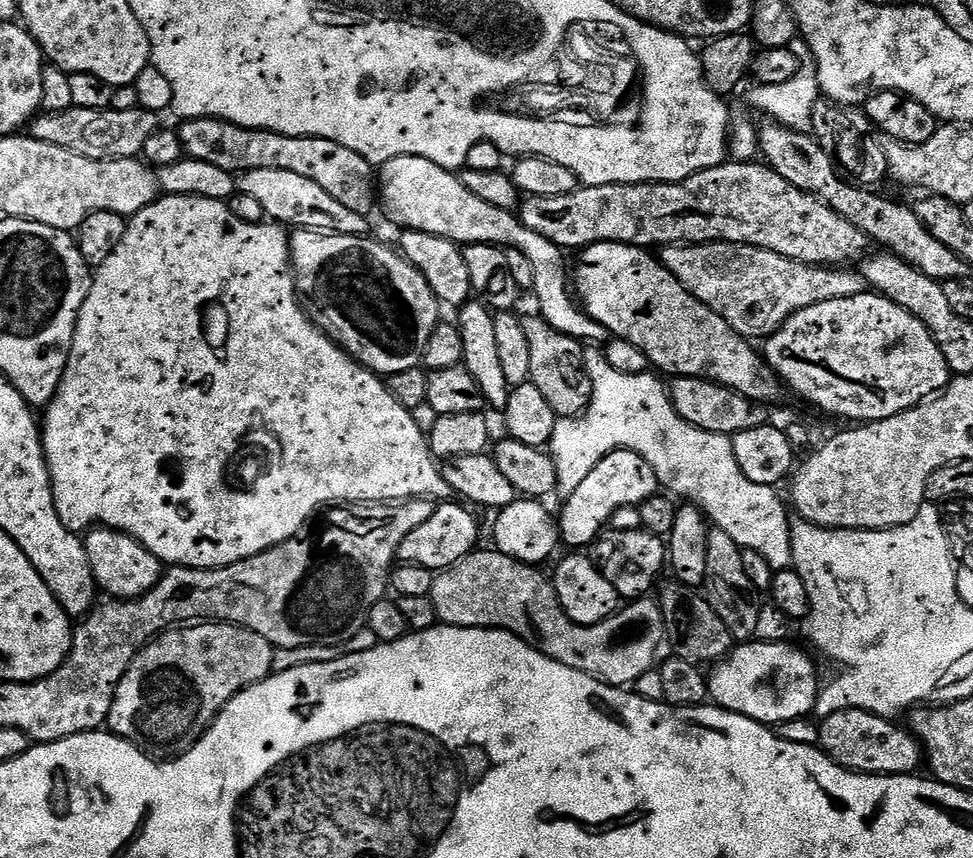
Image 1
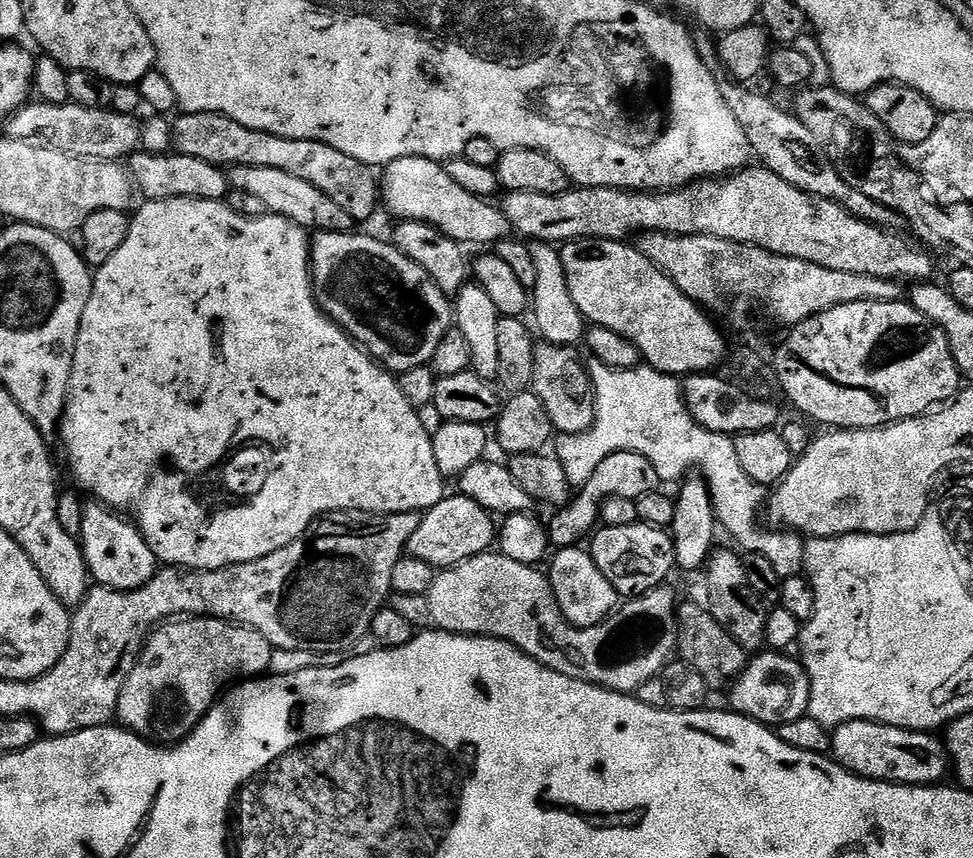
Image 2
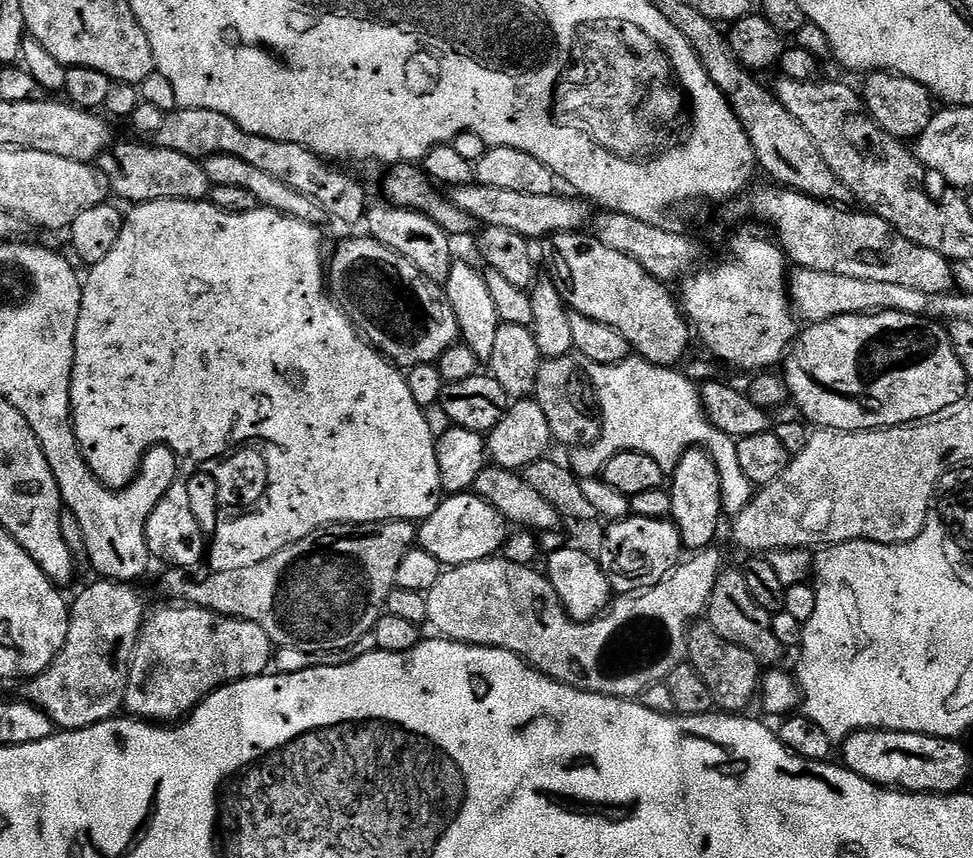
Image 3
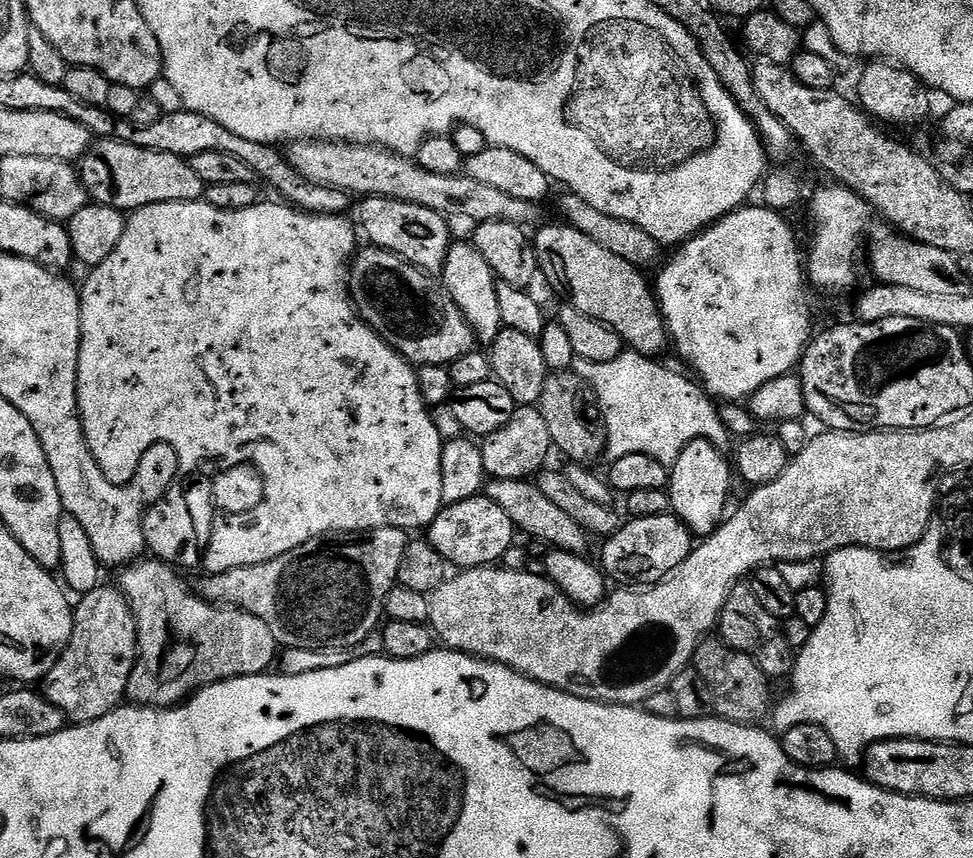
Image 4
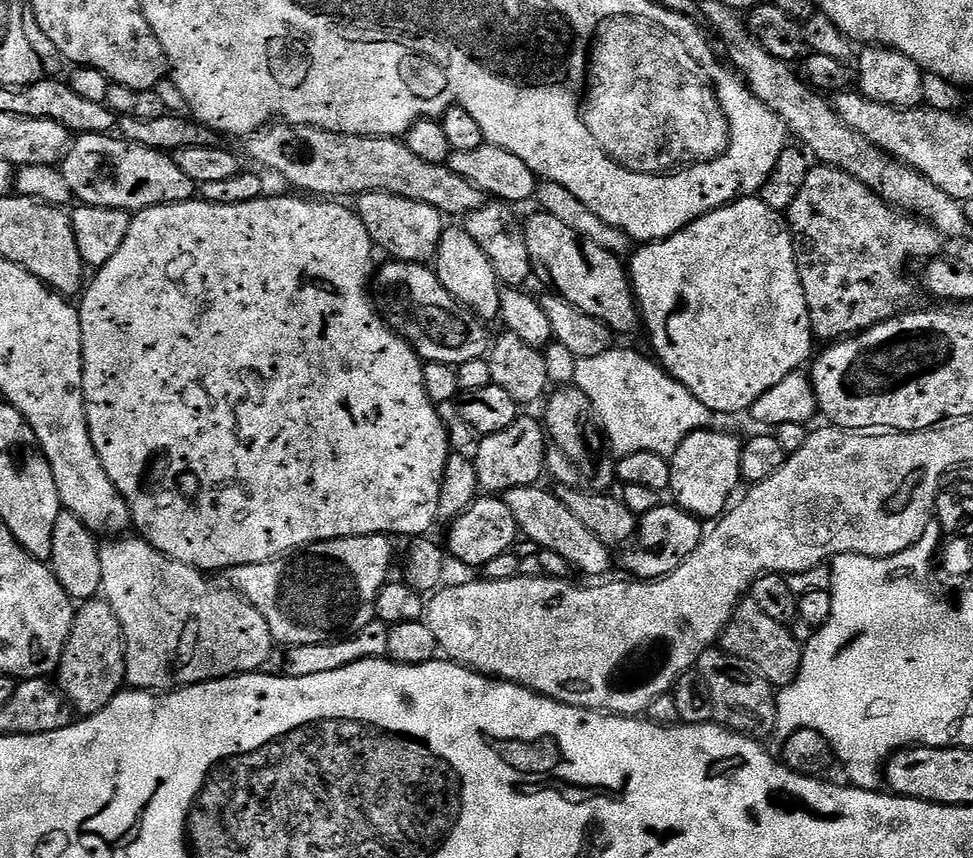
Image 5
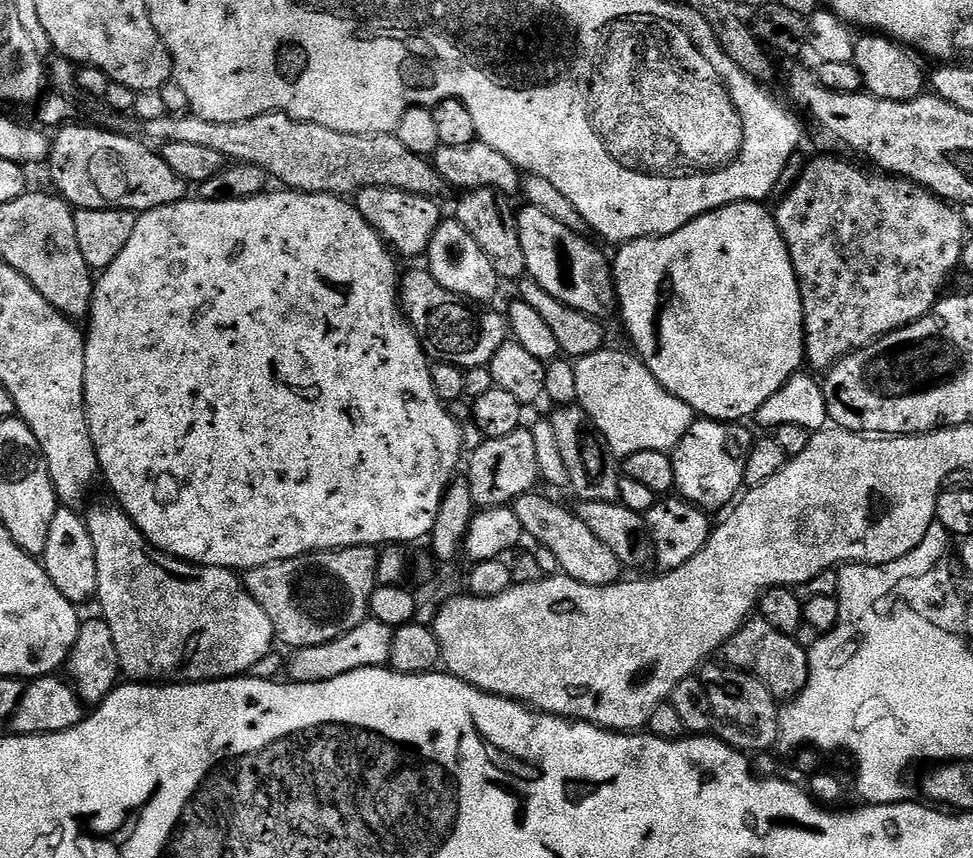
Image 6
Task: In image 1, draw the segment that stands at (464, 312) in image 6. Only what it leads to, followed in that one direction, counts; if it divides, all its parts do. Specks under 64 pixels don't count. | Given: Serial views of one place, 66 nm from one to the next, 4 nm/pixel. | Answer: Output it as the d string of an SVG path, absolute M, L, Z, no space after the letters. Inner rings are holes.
M305 228L293 231L290 236L290 247L292 250L292 258L294 261L294 275L296 277L296 295L300 298L300 303L305 314L312 320L317 328L321 328L328 337L333 340L339 348L348 356L353 356L364 368L369 368L371 372L375 372L381 378L387 378L405 372L411 368L421 367L424 355L426 354L426 344L430 342L430 334L434 334L434 330L442 322L442 305L440 299L434 294L434 290L430 290L430 282L426 282L426 278L422 278L422 274L413 266L404 256L401 256L395 247L387 248L384 244L372 240L368 236L338 236L326 232L311 232Z

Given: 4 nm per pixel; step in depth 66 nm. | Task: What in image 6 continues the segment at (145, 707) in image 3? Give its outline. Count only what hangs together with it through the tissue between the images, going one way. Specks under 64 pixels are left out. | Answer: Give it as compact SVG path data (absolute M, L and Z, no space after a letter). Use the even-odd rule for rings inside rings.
M115 502L109 504L87 505L88 516L83 517L88 527L90 542L94 542L94 558L96 559L96 594L95 599L100 600L102 619L110 626L110 634L114 634L114 646L118 650L120 671L132 682L203 682L206 680L231 680L243 677L253 671L255 664L260 664L272 652L272 644L277 643L276 631L270 622L270 614L254 602L254 598L244 587L243 579L233 569L215 568L205 564L192 564L188 560L180 560L171 556L161 548L155 548L150 541L138 530L138 526L125 514L123 508Z

